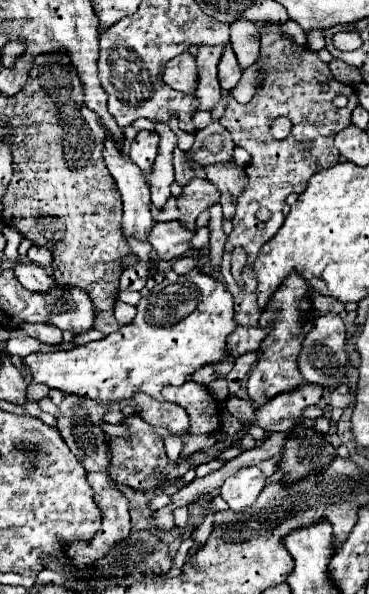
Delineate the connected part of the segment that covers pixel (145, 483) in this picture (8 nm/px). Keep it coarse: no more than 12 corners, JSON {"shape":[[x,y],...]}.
{"shape":[[138,414],[124,422],[132,440],[110,440],[110,474],[134,490],[174,482],[190,466],[214,460],[232,446],[228,436],[178,466]]}

